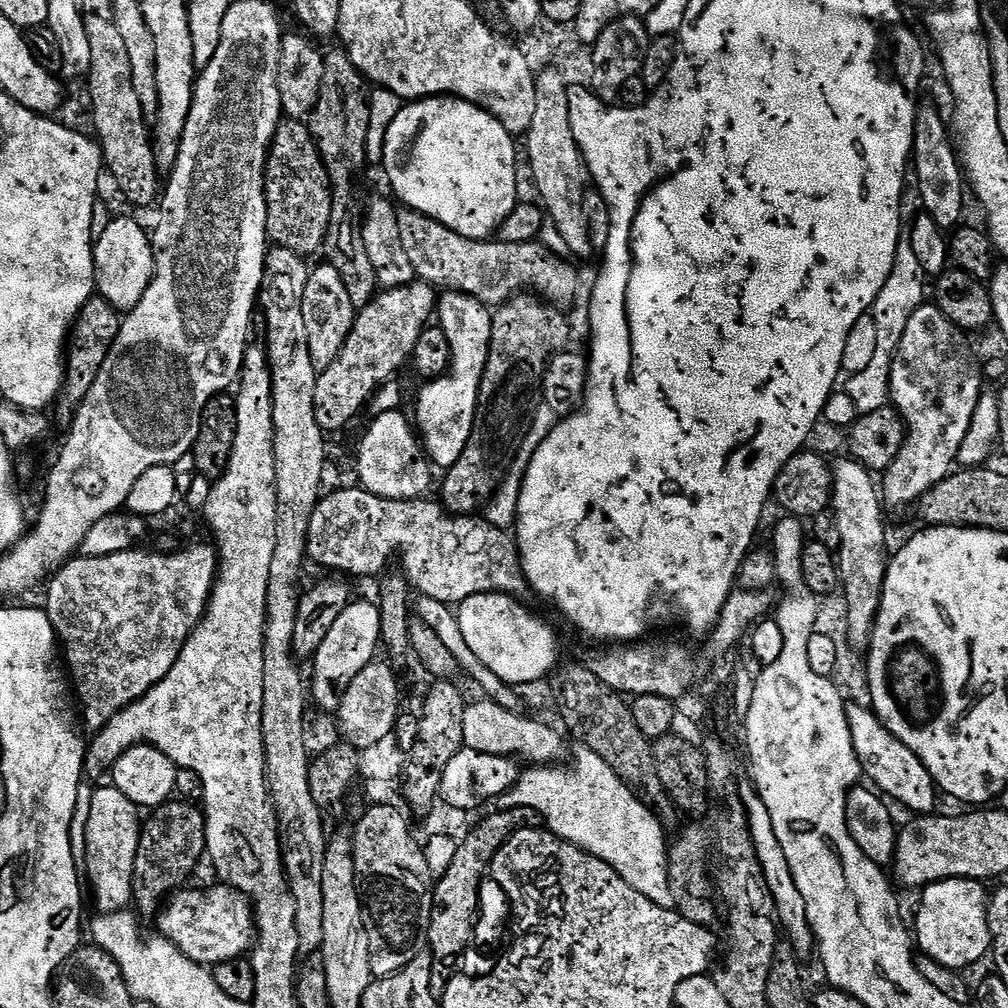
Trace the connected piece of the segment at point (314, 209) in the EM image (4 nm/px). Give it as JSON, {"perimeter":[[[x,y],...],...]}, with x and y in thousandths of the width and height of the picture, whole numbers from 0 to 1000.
{"perimeter":[[[282,117],[274,126],[262,166],[262,191],[267,239],[273,245],[292,248],[292,252],[303,256],[309,255],[309,250],[316,251],[327,224],[329,182],[301,118]]]}

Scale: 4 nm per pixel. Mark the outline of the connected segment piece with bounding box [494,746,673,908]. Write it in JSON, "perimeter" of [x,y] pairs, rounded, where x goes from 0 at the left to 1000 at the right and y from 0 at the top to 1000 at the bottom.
{"perimeter":[[[578,740],[570,744],[571,751],[564,762],[528,760],[517,765],[515,776],[502,788],[492,791],[491,801],[498,806],[511,802],[530,804],[543,824],[601,855],[618,873],[629,879],[633,887],[645,891],[645,895],[667,901],[660,818],[631,787],[622,782],[617,772],[613,772],[613,768],[589,748],[589,744]]]}

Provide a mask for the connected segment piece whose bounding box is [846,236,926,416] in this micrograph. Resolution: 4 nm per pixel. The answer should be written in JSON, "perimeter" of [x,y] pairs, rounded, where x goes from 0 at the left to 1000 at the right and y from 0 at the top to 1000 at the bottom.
{"perimeter":[[[899,234],[894,235],[891,240],[891,248],[887,256],[887,268],[883,268],[883,276],[879,276],[879,284],[871,292],[871,296],[865,301],[864,313],[867,315],[867,323],[871,339],[869,349],[864,359],[855,367],[855,371],[841,373],[839,388],[846,397],[850,410],[854,413],[867,411],[871,407],[882,404],[885,388],[883,387],[883,367],[885,356],[891,347],[891,339],[895,339],[895,330],[899,327],[899,319],[903,319],[903,312],[911,308],[919,301],[919,294],[916,294],[916,277],[909,278],[911,267],[909,258],[905,255],[903,240]]]}

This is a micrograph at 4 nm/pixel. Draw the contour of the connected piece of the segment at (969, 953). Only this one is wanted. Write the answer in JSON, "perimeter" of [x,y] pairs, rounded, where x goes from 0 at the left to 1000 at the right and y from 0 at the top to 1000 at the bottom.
{"perimeter":[[[942,871],[929,873],[912,886],[913,902],[909,905],[909,921],[907,917],[907,933],[918,949],[933,955],[935,959],[947,962],[964,960],[975,948],[979,949],[984,942],[984,920],[980,914],[980,890],[976,885],[977,878],[970,873],[958,871]]]}

